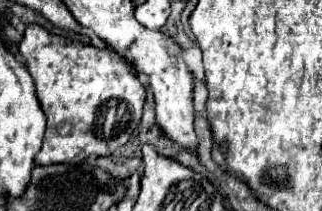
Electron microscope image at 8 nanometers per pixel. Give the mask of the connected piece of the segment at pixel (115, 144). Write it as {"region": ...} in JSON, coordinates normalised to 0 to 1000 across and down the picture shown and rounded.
{"region":[[[90,118],[59,251],[96,346],[115,469],[146,545],[134,697],[109,763],[121,782],[252,773],[276,735],[345,735],[382,697],[438,573],[450,412],[407,327],[407,299],[339,232],[307,232],[152,156],[127,118]]]}

